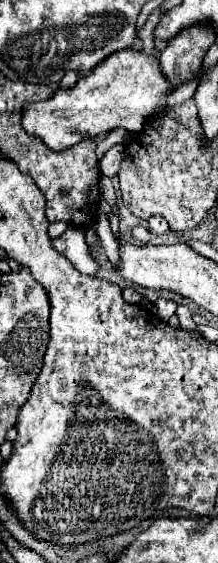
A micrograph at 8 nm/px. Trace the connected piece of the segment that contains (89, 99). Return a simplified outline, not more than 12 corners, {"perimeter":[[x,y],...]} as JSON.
{"perimeter":[[120,50],[72,88],[26,104],[52,150],[142,132],[166,104],[158,58]]}

